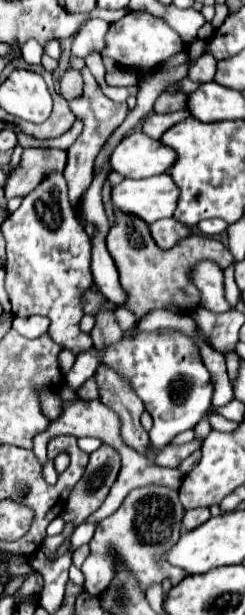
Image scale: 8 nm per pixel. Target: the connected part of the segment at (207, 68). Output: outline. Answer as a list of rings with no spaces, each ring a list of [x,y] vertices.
[[[206,52],[206,54],[202,54],[202,56],[196,60],[196,64],[190,68],[188,78],[196,80],[196,82],[208,82],[208,80],[212,80],[214,74],[216,74],[216,64],[218,64],[218,60],[212,58],[212,54]]]

